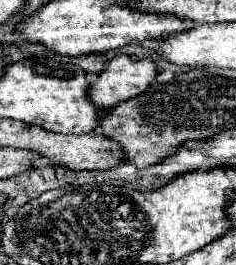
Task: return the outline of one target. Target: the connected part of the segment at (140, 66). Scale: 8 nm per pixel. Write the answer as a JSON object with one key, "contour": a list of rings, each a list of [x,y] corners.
{"contour":[[[117,54],[91,86],[91,100],[101,108],[113,108],[127,98],[143,94],[157,74],[157,62],[151,58],[133,60],[127,54]]]}

